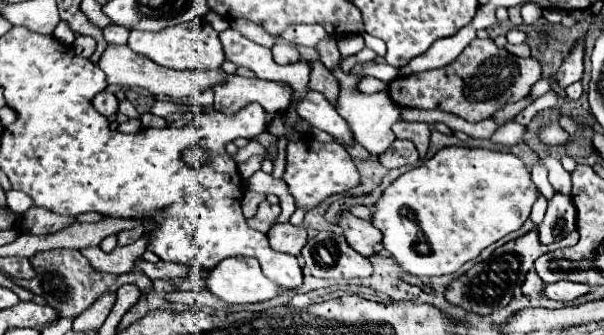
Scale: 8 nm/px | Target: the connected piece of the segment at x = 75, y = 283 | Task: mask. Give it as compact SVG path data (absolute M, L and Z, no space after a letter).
M52 249L46 253L36 253L32 257L32 265L36 269L36 277L30 281L18 279L16 283L20 287L32 291L34 295L40 295L46 301L46 305L56 309L58 317L76 319L82 311L86 311L86 307L90 307L90 303L94 303L94 299L102 297L104 293L116 293L126 283L136 285L140 289L140 293L148 293L152 289L152 281L148 279L148 275L144 275L140 271L132 271L126 275L100 273L76 249Z

